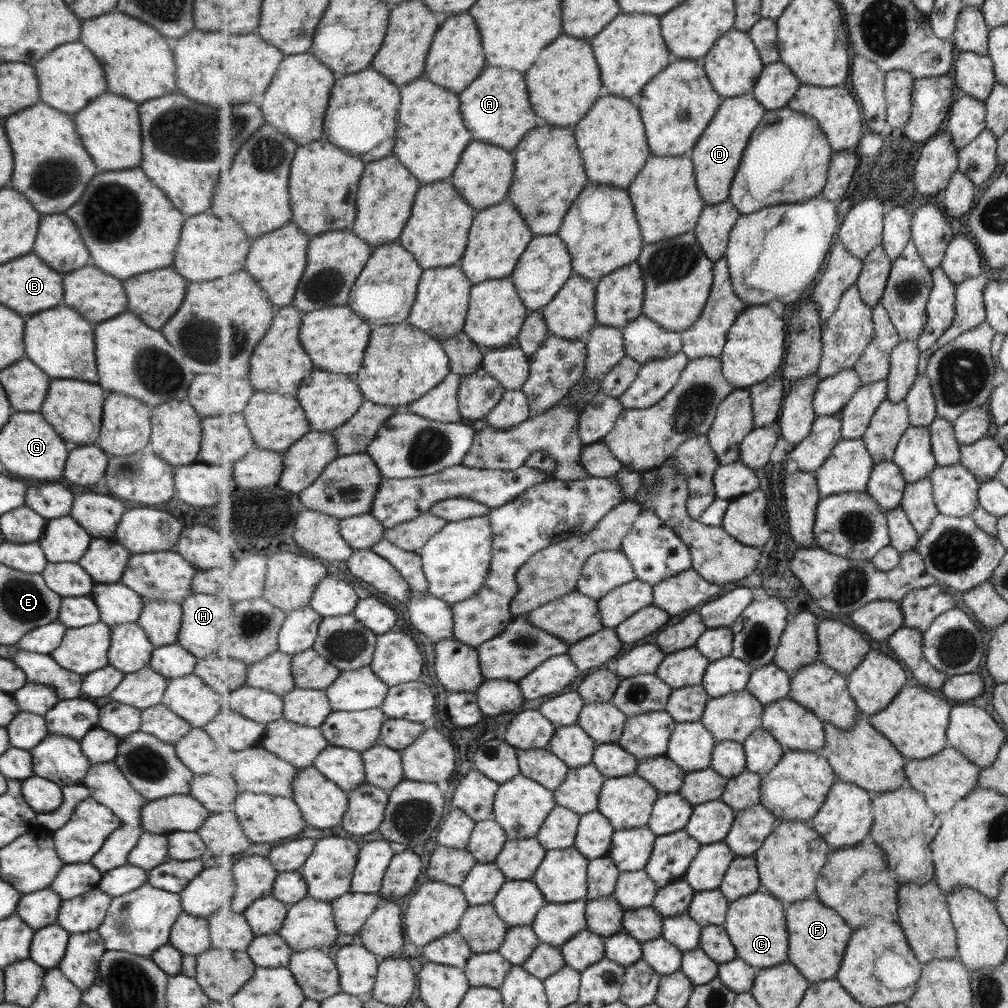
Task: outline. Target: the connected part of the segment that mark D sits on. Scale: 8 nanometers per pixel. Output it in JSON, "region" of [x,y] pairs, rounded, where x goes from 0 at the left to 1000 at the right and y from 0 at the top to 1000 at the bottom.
{"region":[[[747,95],[718,97],[709,119],[685,153],[688,160],[692,188],[700,203],[711,203],[724,196],[724,187],[732,173],[731,167],[736,162],[737,151],[747,129],[753,125],[761,110]]]}

